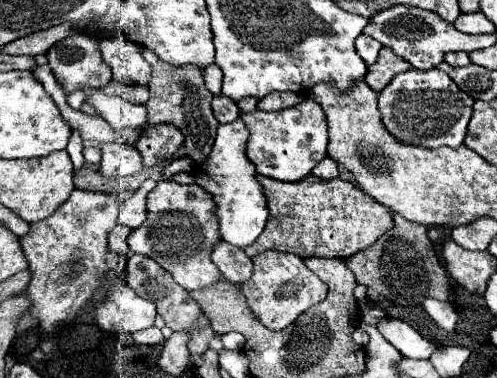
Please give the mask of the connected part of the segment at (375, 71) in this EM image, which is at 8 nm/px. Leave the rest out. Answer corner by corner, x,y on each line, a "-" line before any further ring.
383,47
381,51
379,51
379,59
373,63
373,65
369,65
369,71
367,71
367,77
363,79
373,91
381,91
389,81
391,81
391,77
395,77
395,75
399,75
399,73
403,73
403,71
409,71
411,69
411,63
407,63
405,59
401,59
401,57
397,57
391,49
387,49
387,47

